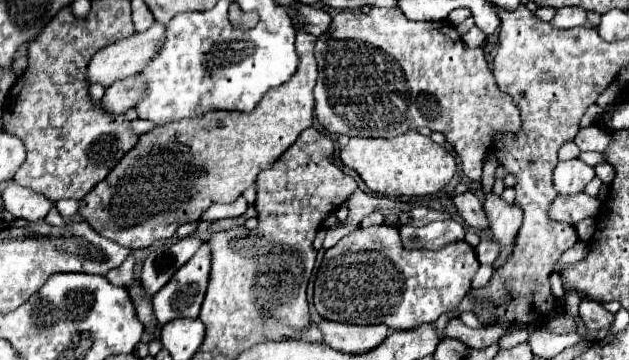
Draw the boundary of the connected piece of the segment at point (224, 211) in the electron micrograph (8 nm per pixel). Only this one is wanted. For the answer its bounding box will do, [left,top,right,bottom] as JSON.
[202,198,248,220]

